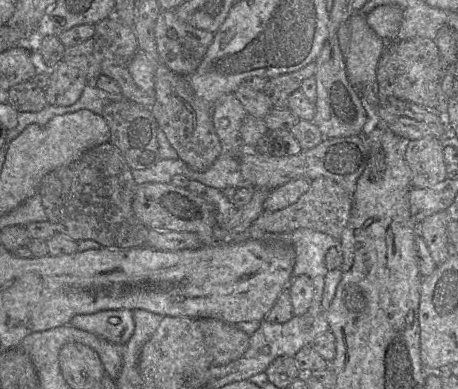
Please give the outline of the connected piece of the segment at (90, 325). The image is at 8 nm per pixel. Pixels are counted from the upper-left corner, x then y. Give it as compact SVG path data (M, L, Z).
M129 309L78 314L70 324L119 346L124 346L130 340L135 329L133 313Z

